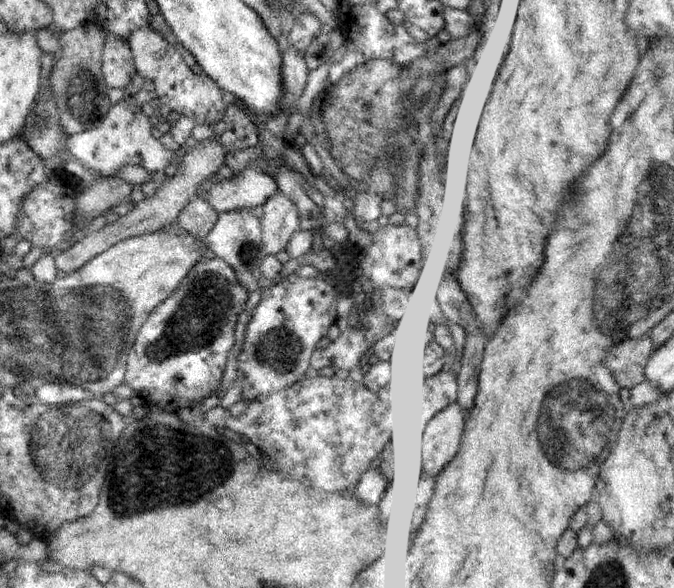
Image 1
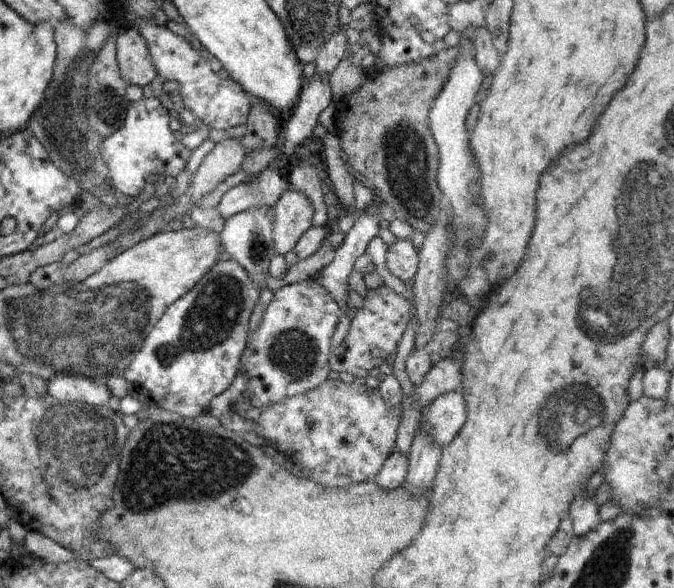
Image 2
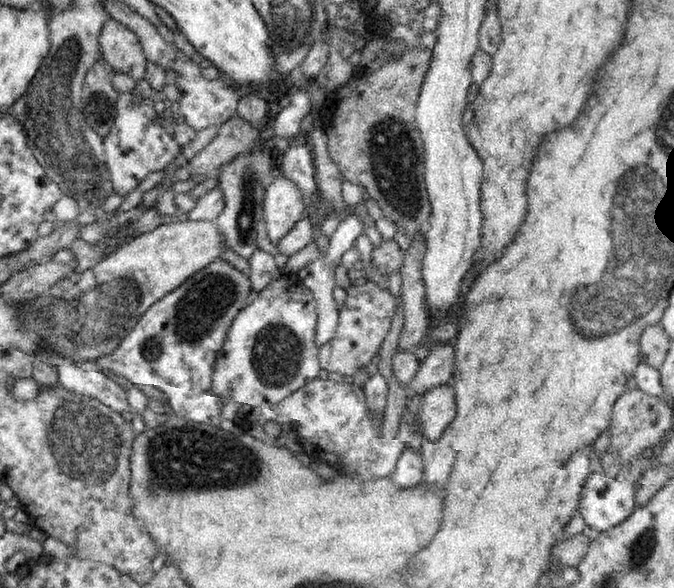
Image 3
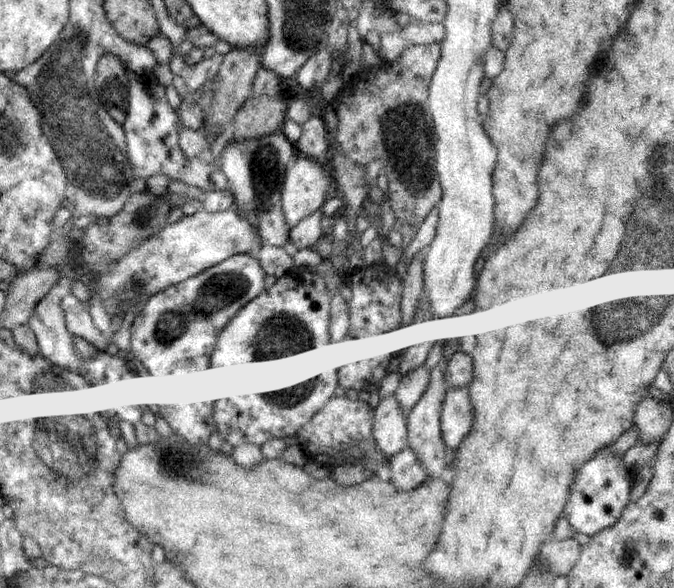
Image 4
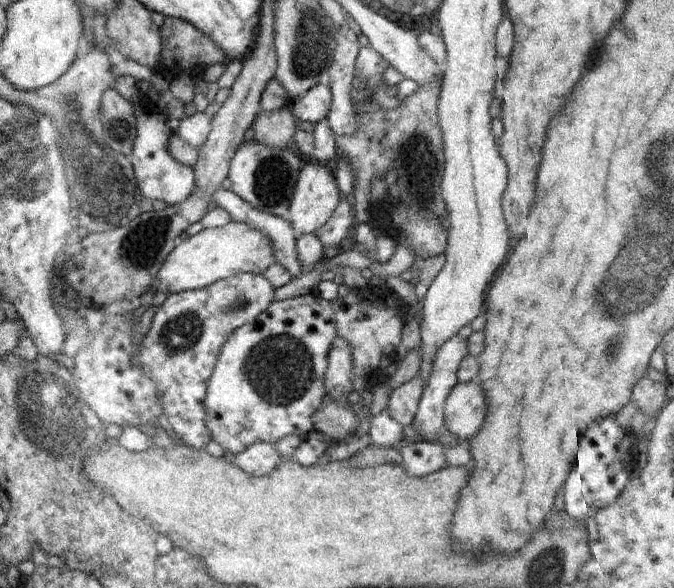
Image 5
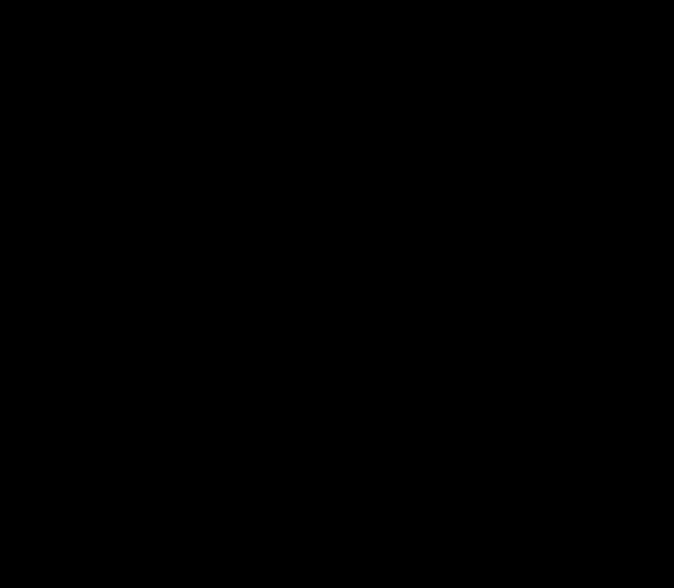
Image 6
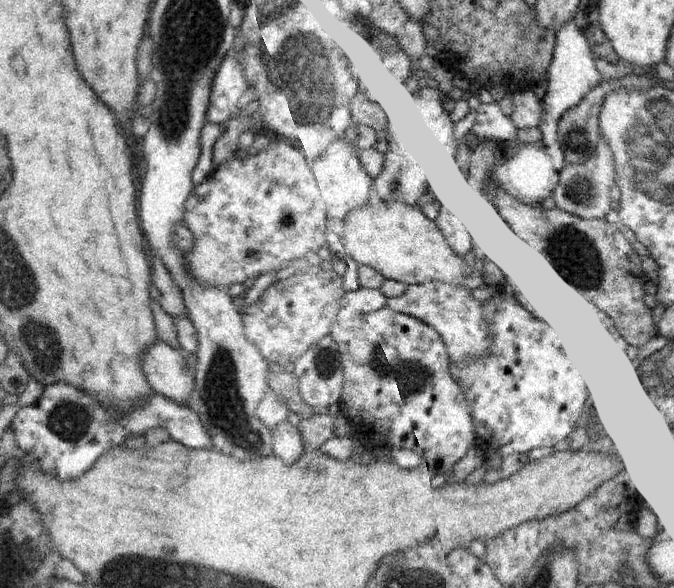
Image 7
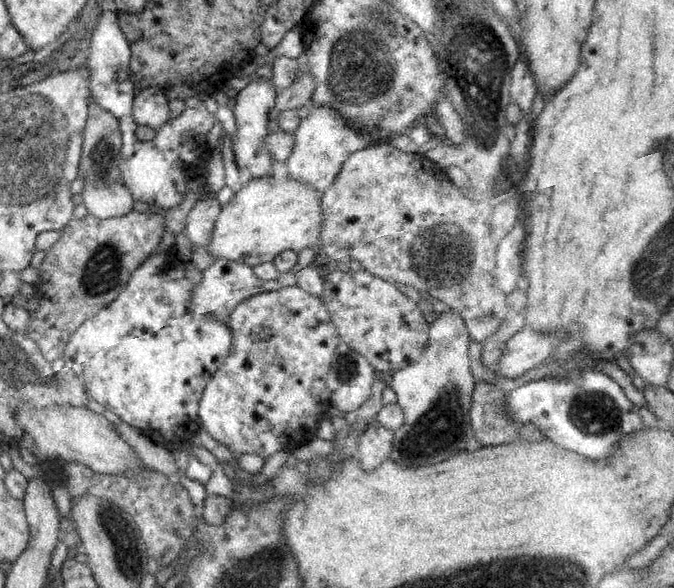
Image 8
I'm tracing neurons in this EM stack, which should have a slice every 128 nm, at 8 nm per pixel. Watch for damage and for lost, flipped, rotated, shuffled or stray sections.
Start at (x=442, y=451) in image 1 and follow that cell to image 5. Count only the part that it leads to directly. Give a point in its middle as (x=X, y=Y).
(x=465, y=409)

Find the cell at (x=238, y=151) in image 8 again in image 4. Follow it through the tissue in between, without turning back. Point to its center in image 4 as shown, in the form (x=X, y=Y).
(x=257, y=169)

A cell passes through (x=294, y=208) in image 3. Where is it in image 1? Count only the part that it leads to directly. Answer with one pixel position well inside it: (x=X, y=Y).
(x=281, y=218)

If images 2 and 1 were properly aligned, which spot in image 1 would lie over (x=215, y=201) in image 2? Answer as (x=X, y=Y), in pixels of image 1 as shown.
(x=200, y=199)

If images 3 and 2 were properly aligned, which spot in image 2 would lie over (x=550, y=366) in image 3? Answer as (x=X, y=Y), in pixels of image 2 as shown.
(x=563, y=368)

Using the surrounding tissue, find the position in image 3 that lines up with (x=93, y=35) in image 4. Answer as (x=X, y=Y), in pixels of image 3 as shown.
(x=84, y=58)

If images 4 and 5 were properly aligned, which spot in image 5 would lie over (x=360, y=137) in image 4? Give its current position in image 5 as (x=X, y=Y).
(x=365, y=161)

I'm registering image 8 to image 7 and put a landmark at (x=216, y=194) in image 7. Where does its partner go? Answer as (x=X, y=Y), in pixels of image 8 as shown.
(x=428, y=198)

